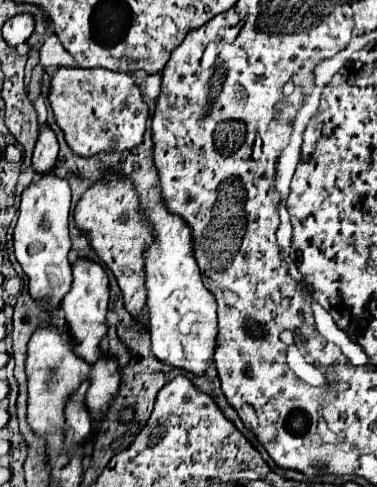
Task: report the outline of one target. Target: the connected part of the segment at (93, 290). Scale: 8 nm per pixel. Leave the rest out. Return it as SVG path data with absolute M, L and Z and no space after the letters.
M76 257L72 263L72 287L62 299L62 307L66 313L66 325L74 337L76 353L86 359L88 363L94 363L100 357L100 341L106 333L106 309L108 309L108 275L102 269L102 265L86 259Z

